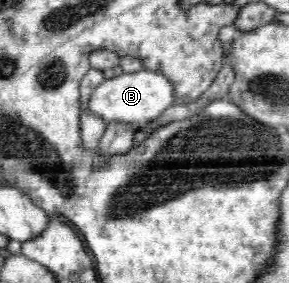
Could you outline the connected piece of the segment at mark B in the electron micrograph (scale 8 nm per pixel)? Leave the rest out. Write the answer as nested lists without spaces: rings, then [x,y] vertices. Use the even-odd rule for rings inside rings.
[[[143,69],[123,73],[104,82],[93,92],[87,108],[106,123],[144,125],[156,119],[166,108],[179,104],[175,89],[162,74]]]

